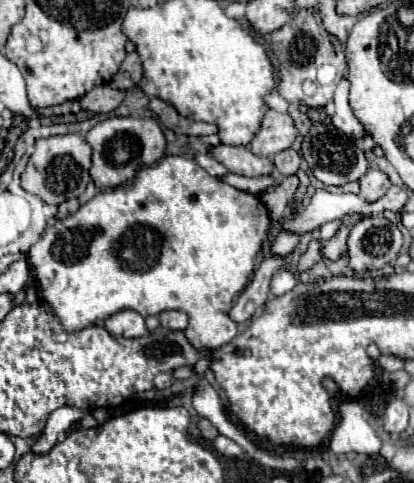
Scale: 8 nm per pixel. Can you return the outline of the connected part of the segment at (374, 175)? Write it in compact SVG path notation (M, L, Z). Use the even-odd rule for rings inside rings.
M371 168L363 176L363 180L359 180L359 184L361 184L361 196L367 200L375 200L387 192L387 188L391 186L391 180L383 170Z

